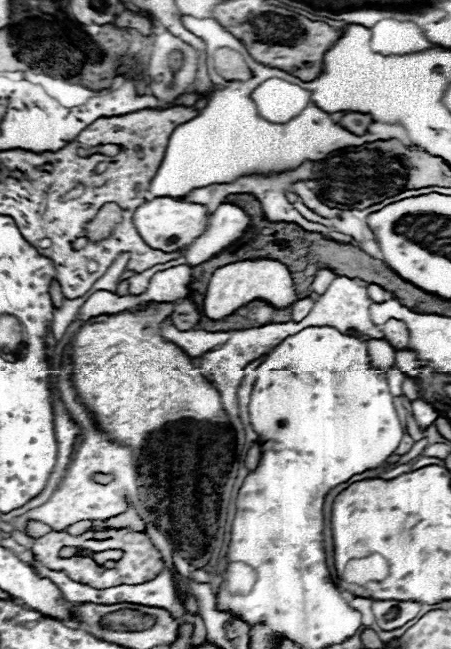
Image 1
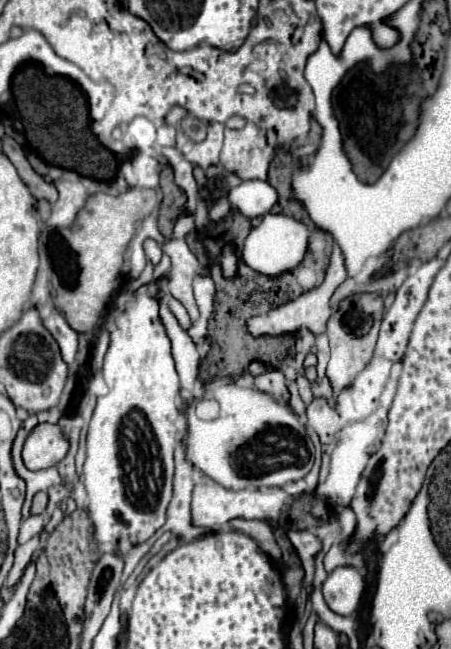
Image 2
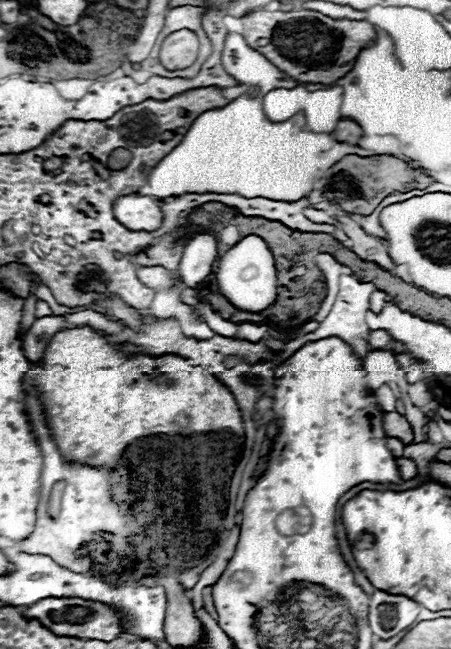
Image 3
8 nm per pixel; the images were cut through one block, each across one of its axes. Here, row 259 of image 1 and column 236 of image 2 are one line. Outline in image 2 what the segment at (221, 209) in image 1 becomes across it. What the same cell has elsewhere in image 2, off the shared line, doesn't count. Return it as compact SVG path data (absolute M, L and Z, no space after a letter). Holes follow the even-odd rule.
M246 180L232 188L230 206L246 218L256 218L270 212L278 201L276 190L268 182Z

